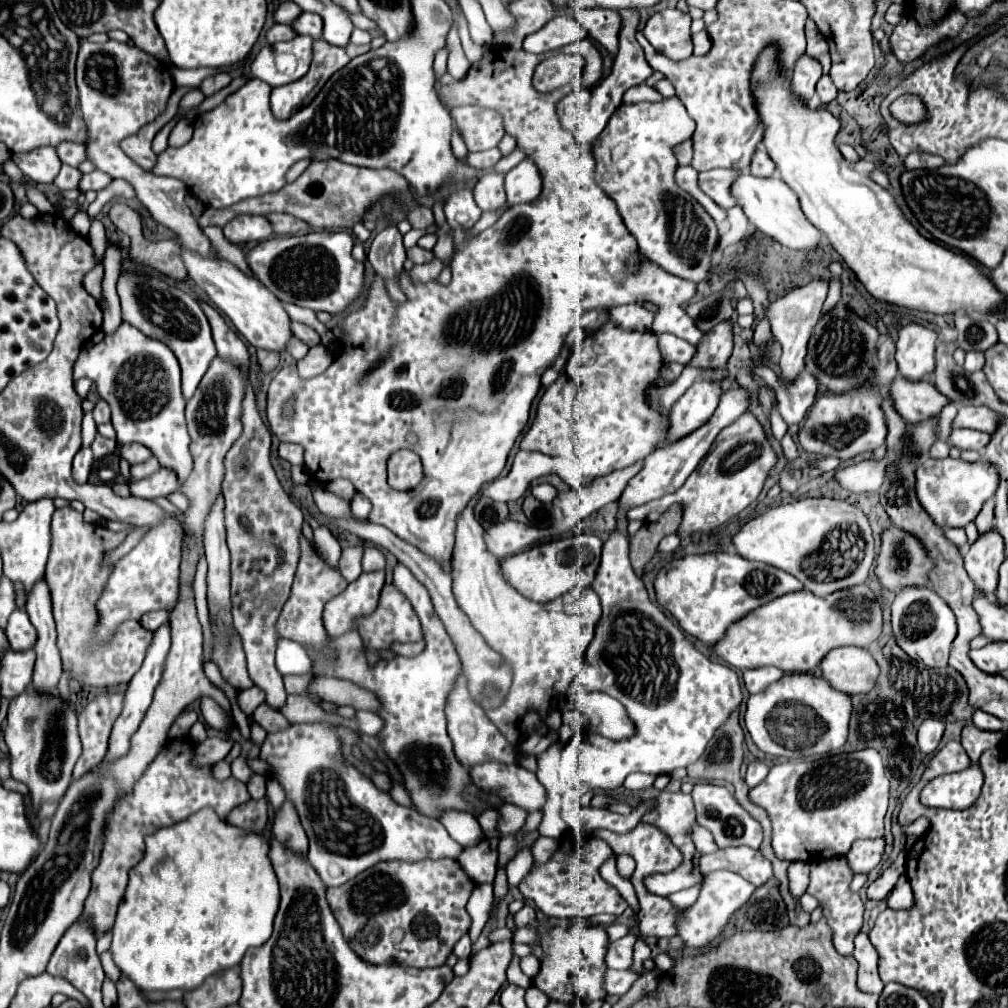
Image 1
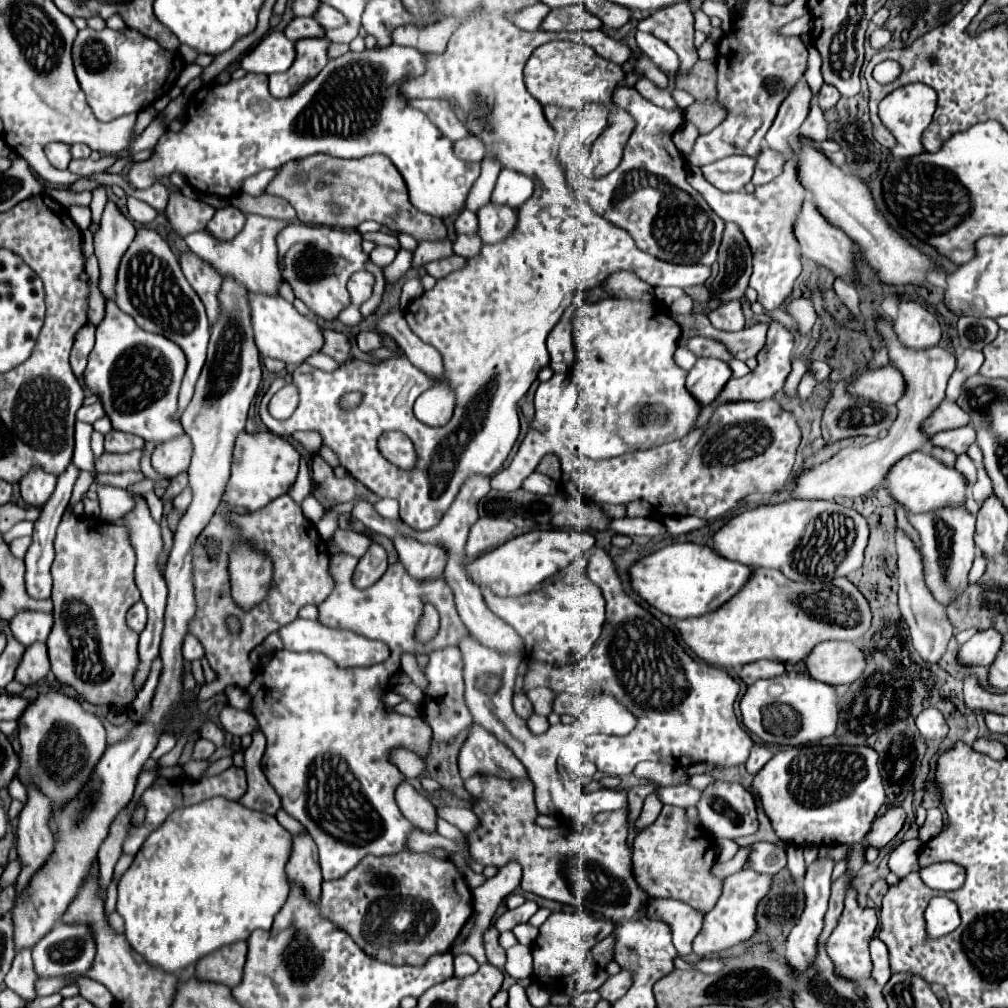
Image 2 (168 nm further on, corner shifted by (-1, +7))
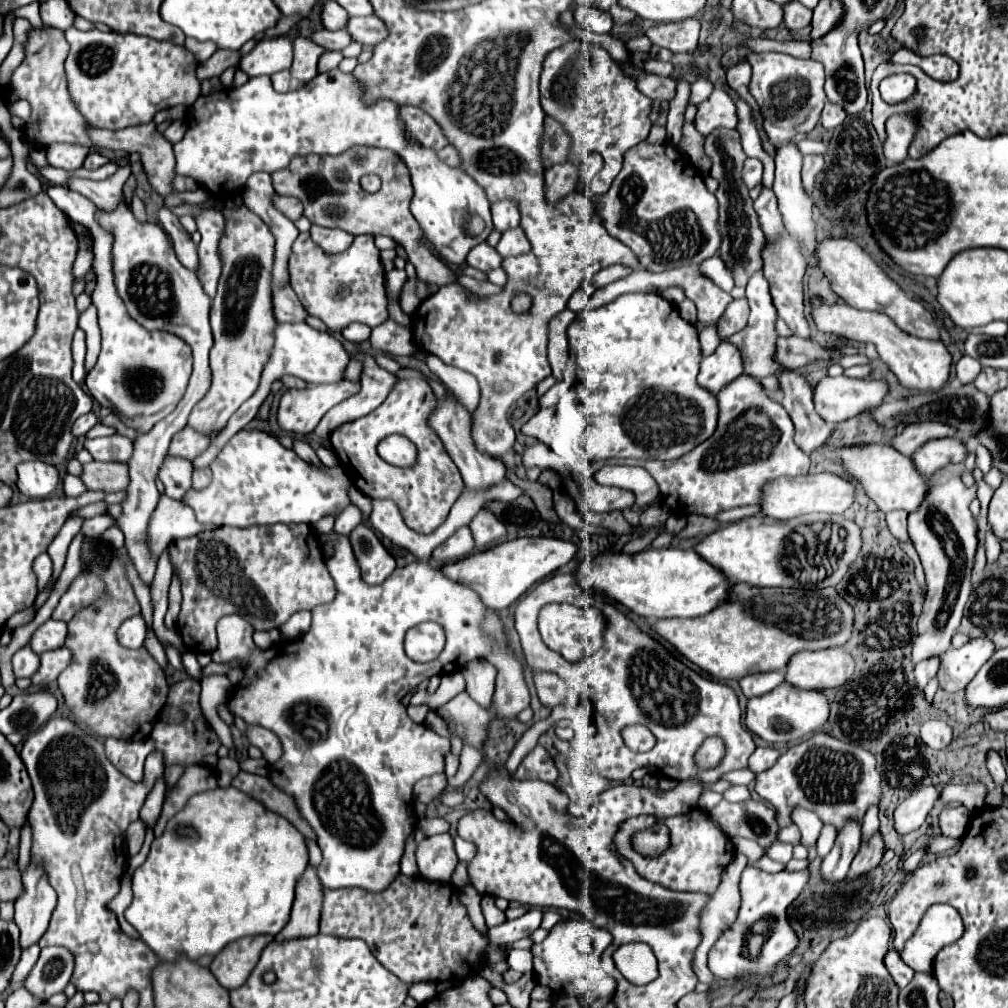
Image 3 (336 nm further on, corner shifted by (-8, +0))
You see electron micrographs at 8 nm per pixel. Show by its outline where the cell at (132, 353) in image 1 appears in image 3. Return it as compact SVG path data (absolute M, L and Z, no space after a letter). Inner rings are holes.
M49 186L49 188L47 194L55 202L55 206L59 206L59 210L63 210L63 214L67 214L71 222L85 226L93 236L93 254L95 254L93 272L97 274L97 284L91 298L99 312L101 354L97 364L89 370L85 386L89 394L101 406L109 406L121 418L123 424L127 424L135 432L147 432L151 430L151 426L155 426L155 422L171 414L175 406L181 402L193 370L191 348L173 334L157 330L147 332L127 314L127 308L123 306L123 300L115 290L113 256L111 256L113 238L107 230L103 230L103 226L99 226L97 206L89 198L83 198L81 194L75 194L65 186Z

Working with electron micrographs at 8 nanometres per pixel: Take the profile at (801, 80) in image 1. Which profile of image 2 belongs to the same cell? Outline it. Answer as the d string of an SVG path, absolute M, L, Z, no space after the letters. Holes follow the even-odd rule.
M802 81L800 85L796 85L790 91L788 99L784 99L784 103L780 105L780 111L774 119L774 125L766 133L766 141L768 141L770 149L774 149L776 153L780 153L786 159L794 157L794 147L792 147L790 139L798 133L802 121L806 119L810 101L812 101L812 91L810 91L808 83Z

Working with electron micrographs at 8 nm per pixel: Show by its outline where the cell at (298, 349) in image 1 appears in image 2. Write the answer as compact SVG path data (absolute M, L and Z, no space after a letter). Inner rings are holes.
M312 355L312 359L308 359L306 363L310 363L310 365L314 365L316 369L322 369L322 371L336 371L338 369L338 363L332 359L332 357L328 357L328 355Z

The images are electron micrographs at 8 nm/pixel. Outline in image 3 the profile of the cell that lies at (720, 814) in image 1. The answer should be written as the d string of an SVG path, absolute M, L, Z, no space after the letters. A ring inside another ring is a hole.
M721 800L719 806L709 812L709 818L729 838L741 836L755 840L763 848L775 840L779 830L773 808L761 800L747 800L741 804Z

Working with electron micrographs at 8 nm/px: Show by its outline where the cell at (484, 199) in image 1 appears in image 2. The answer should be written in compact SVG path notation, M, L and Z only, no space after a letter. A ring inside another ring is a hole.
M488 203L478 211L478 221L482 243L500 243L516 229L516 211L510 207L494 207L494 203Z

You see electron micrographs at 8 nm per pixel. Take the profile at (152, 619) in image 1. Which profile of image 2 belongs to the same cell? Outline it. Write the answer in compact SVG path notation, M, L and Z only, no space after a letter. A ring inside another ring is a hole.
M138 601L136 605L132 605L132 609L128 611L128 615L126 615L126 625L128 625L132 631L136 631L136 633L140 633L140 631L144 629L144 625L146 625L146 607L144 607L142 601Z

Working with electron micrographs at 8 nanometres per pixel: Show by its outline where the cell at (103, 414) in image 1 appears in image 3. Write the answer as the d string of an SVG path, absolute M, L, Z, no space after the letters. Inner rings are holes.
M89 412L89 414L81 416L81 418L77 418L77 422L73 424L73 434L75 434L77 438L79 438L79 436L85 436L97 422L99 422L99 418L97 418L93 412Z

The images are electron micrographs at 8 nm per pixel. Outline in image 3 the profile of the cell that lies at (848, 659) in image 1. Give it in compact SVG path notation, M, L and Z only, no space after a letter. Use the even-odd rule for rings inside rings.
M843 648L797 652L787 664L785 680L805 690L829 690L849 682L853 670L855 660Z

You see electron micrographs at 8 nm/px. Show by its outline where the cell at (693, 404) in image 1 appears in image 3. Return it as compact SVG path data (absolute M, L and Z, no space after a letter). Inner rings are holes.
M721 342L719 348L701 360L701 370L699 370L699 386L705 386L711 394L719 394L723 386L733 382L743 374L743 364L741 364L741 354L733 344Z

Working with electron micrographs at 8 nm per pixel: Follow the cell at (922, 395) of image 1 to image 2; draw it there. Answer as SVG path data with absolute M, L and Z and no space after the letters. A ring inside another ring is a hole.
M876 367L860 371L846 389L850 395L856 395L866 401L876 401L884 405L894 405L904 393L904 377L894 367Z

